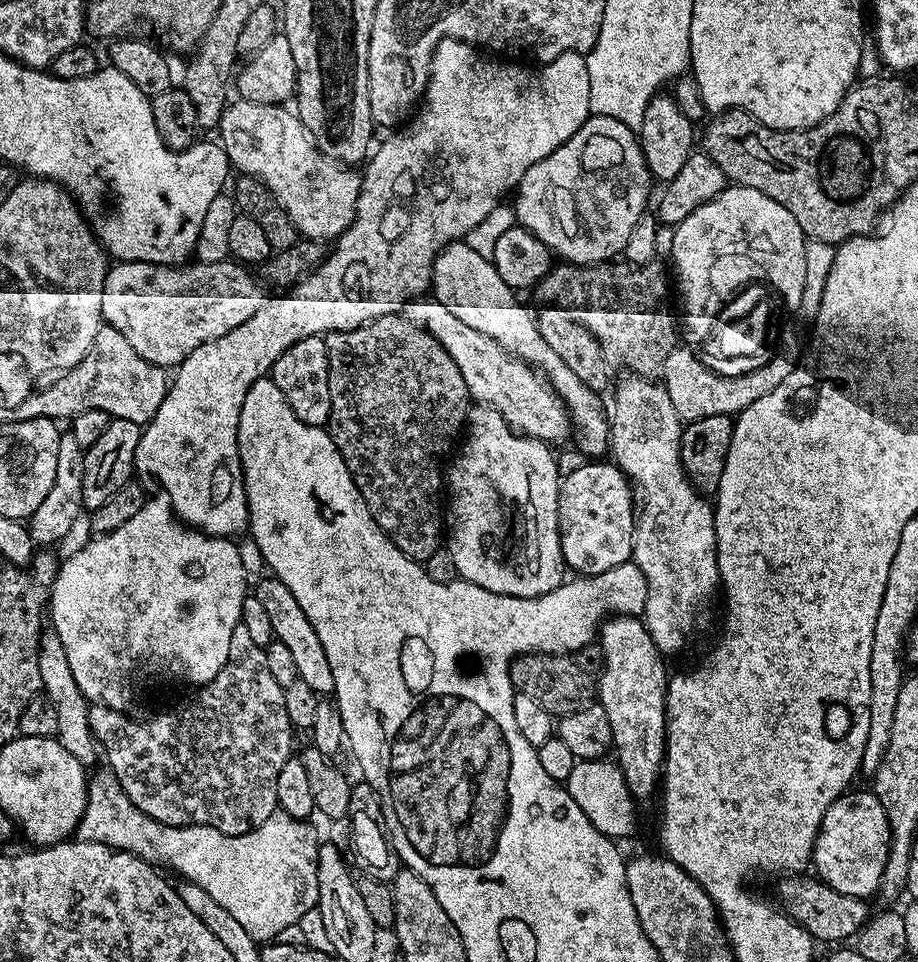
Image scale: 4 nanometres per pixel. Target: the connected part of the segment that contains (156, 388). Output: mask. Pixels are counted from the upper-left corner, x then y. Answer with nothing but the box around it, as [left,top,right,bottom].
[15,326,170,426]

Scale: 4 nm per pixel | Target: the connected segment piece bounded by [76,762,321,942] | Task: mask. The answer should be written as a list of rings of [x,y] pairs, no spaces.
[[[106,762],[97,765],[93,772],[89,775],[88,790],[87,790],[87,804],[86,810],[80,819],[79,826],[76,831],[77,839],[94,842],[95,844],[110,846],[113,851],[128,852],[134,854],[136,857],[142,858],[148,864],[155,867],[162,868],[162,865],[170,866],[172,869],[180,872],[183,879],[194,882],[195,885],[201,886],[202,890],[206,890],[206,894],[213,898],[214,902],[218,902],[220,906],[225,907],[227,911],[242,926],[245,927],[246,932],[250,934],[258,942],[270,942],[277,939],[278,934],[284,930],[292,927],[292,929],[299,925],[299,922],[305,912],[317,907],[319,900],[318,896],[318,876],[317,876],[317,854],[320,849],[320,838],[315,828],[309,821],[294,819],[292,816],[286,814],[279,808],[266,818],[262,825],[255,828],[255,830],[247,832],[242,835],[228,835],[222,833],[216,827],[202,826],[201,824],[191,824],[184,827],[166,826],[164,823],[158,822],[156,819],[150,818],[144,811],[138,810],[136,806],[129,800],[129,796],[121,788],[121,784],[117,780],[117,775],[114,770]]]

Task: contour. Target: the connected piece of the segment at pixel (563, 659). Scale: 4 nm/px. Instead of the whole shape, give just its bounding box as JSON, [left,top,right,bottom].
[510,652,598,718]

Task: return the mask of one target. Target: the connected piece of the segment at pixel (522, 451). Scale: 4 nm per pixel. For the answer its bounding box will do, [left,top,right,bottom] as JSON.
[446,404,566,596]

